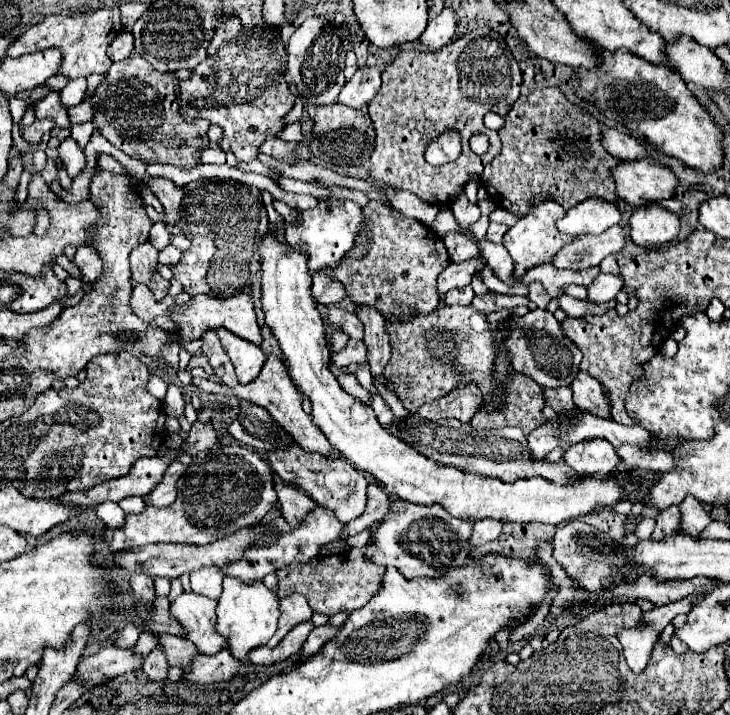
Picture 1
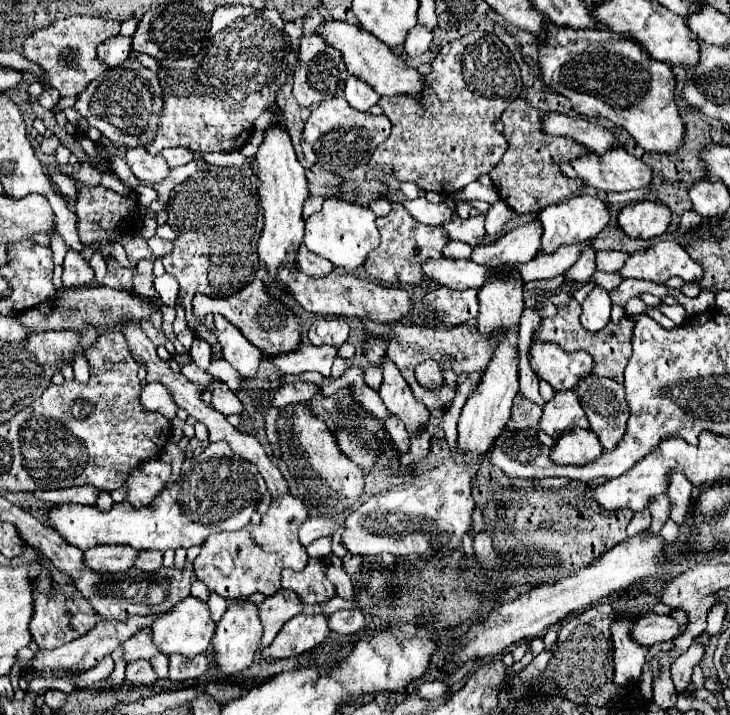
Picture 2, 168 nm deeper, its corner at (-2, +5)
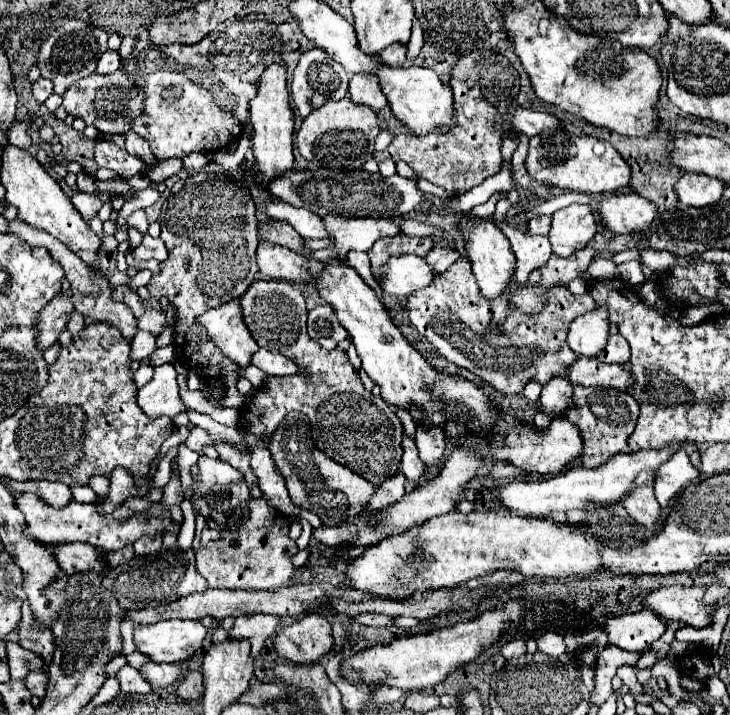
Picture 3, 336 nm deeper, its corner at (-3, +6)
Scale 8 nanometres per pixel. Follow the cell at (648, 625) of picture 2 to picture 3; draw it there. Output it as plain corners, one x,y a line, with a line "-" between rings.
651,610
619,614
605,622
607,644
629,652
647,650
665,632
665,622

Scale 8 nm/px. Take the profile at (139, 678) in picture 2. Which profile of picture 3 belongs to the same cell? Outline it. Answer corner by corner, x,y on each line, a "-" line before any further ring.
125,664
125,666
117,672
115,678
119,680
121,692
125,692
125,694
147,694
147,692
151,692
151,686
141,678
139,670
131,668
129,664

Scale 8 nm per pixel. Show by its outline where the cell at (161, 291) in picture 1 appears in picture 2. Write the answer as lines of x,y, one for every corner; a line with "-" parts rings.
146,259
146,261
140,261
136,265
136,271
134,271
134,293
138,293
140,297
148,297
148,299
154,299
154,301
160,301
158,297
158,291
154,289
152,285
154,281
154,273
152,273
152,261

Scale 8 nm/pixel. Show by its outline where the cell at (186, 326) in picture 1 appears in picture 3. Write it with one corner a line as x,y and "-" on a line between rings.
255,280
241,296
241,310
255,342
261,348
291,358
299,372
281,377
270,375
261,390
255,390
251,400
243,402
237,428
271,440
285,414
299,410
309,418
315,430
313,444
317,450
323,450
323,454
375,486
395,476
403,456
403,424
393,406
383,400
373,400
373,394
363,388
357,370
341,348
325,350
309,338
301,286
279,280

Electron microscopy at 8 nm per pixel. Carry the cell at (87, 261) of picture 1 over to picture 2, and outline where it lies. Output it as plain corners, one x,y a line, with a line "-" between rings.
68,249
66,259
64,259
64,275
62,275
64,287
88,285
92,277
94,277
94,271
92,271
90,263
82,257
82,253

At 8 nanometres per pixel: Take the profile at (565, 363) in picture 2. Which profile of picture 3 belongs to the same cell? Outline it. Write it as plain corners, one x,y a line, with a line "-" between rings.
577,358
573,366
567,368
567,378
573,384
581,386
611,386
623,392
629,392
631,374
623,370
621,364
605,364
597,358

